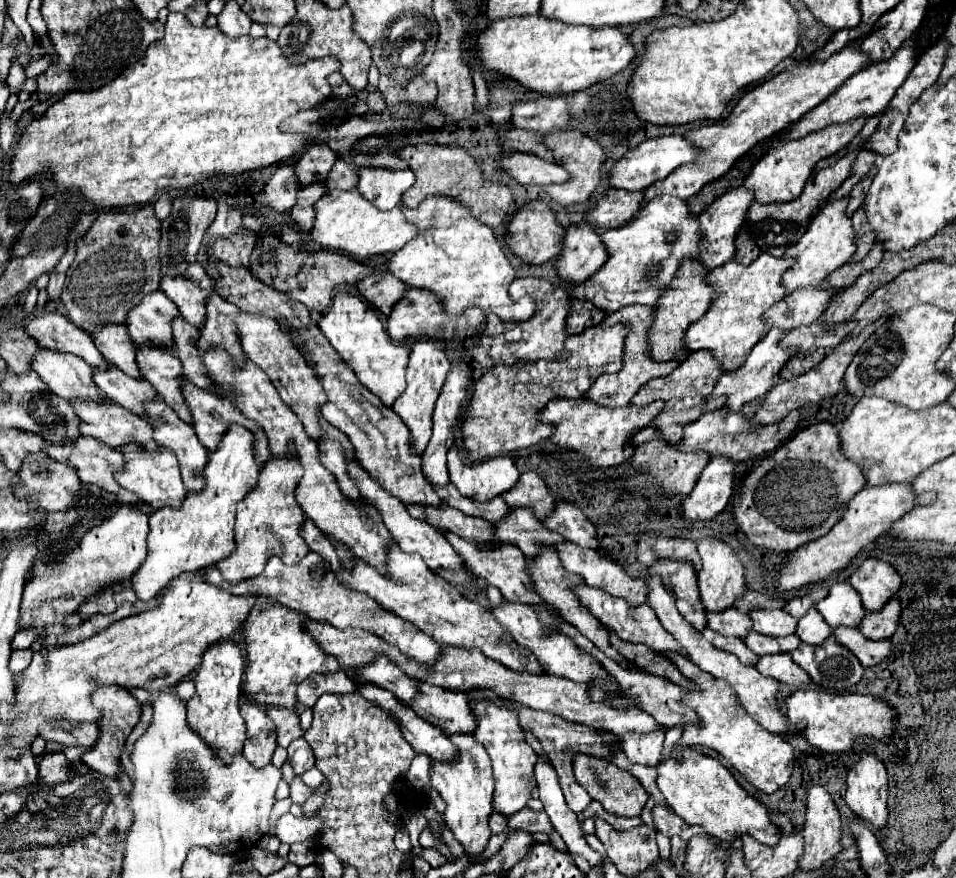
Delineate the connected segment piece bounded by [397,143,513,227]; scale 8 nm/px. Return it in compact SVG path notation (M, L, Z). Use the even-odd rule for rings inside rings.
M419 143L419 145L407 145L407 147L399 149L397 157L407 161L409 169L415 173L415 185L411 189L407 189L407 193L403 193L403 197L401 197L403 205L417 207L429 195L447 195L447 197L457 199L467 209L471 209L473 217L489 227L497 227L505 219L509 205L513 201L511 189L503 183L485 181L483 175L479 173L477 161L471 159L465 149L453 147L453 145L445 147L445 145Z

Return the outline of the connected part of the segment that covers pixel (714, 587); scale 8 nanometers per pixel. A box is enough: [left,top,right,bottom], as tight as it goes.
[697,539,745,613]

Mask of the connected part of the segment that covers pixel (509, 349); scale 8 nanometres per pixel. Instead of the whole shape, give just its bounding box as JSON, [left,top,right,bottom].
[469,277,569,369]

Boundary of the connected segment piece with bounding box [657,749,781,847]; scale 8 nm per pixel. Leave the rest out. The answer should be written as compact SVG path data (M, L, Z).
M673 749L671 757L667 761L661 761L657 769L659 769L657 785L663 797L673 807L673 811L689 825L703 827L709 835L717 837L719 841L737 841L743 835L749 835L763 845L769 847L777 845L781 829L771 821L769 807L751 797L735 781L731 771L717 759L701 755L695 749L685 749L683 761L675 761L675 749Z

